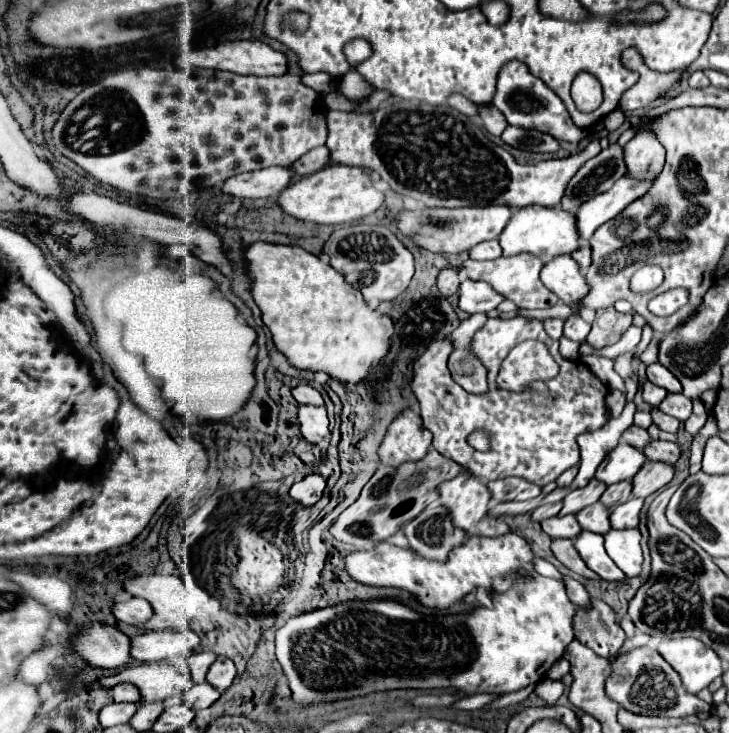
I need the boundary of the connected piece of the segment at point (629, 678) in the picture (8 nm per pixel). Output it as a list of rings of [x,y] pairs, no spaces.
[[[646,647],[616,657],[616,661],[612,663],[612,673],[606,679],[606,693],[612,701],[616,701],[630,713],[640,713],[648,717],[686,717],[712,709],[710,703],[704,703],[684,689],[678,673],[660,657],[658,651]]]

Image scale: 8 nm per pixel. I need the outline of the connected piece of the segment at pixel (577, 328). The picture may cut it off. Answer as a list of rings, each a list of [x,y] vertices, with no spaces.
[[[570,315],[566,321],[564,321],[564,335],[568,339],[574,339],[574,341],[582,341],[586,339],[590,331],[590,323],[586,323],[580,315]]]

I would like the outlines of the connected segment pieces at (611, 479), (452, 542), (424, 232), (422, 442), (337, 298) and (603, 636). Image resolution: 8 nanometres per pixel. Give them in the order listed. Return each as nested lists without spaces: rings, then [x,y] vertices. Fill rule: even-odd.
[[[622,441],[604,457],[604,461],[598,465],[594,477],[598,481],[604,481],[606,485],[612,485],[612,483],[618,483],[624,479],[632,479],[644,461],[646,461],[646,457],[642,451],[630,447],[628,443]]]
[[[440,505],[424,509],[414,521],[408,521],[402,531],[412,551],[430,561],[446,561],[448,553],[466,539],[464,531],[452,525],[448,511]]]
[[[484,205],[484,207],[458,207],[458,209],[416,209],[402,211],[396,221],[404,235],[410,235],[420,247],[434,253],[462,253],[470,251],[474,245],[496,239],[504,225],[510,221],[512,209],[506,205]]]
[[[406,409],[388,427],[378,449],[380,465],[402,465],[420,461],[432,447],[432,433],[422,425],[420,413]]]
[[[272,243],[250,245],[244,253],[244,259],[250,263],[252,297],[262,311],[264,325],[270,329],[274,345],[278,345],[278,351],[288,357],[290,365],[296,369],[324,371],[342,383],[356,383],[368,375],[372,365],[388,355],[394,335],[394,321],[388,315],[370,309],[362,293],[348,285],[344,275],[338,273],[330,263],[324,263],[320,257],[308,253],[302,247]]]
[[[592,599],[590,611],[576,611],[574,635],[582,645],[590,647],[600,657],[610,657],[618,653],[626,639],[614,611],[598,599]]]

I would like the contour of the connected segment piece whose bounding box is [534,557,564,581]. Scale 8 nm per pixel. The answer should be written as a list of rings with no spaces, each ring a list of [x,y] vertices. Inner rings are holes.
[[[538,557],[534,558],[534,571],[540,575],[552,577],[560,581],[562,581],[562,577],[564,577],[553,564]]]

